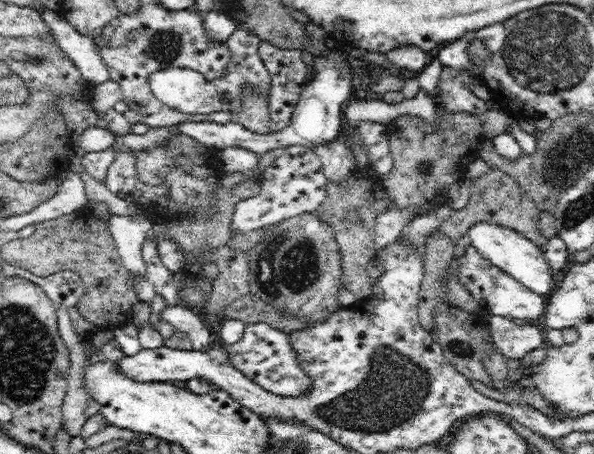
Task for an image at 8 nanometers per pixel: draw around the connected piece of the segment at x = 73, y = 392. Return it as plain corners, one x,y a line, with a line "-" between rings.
68,308
56,309
57,327
62,340
69,349
71,365
68,372
68,390
62,404
63,429
66,435
79,436
80,430
87,422
86,408
91,395
86,389
84,366
86,366
86,353
68,314

